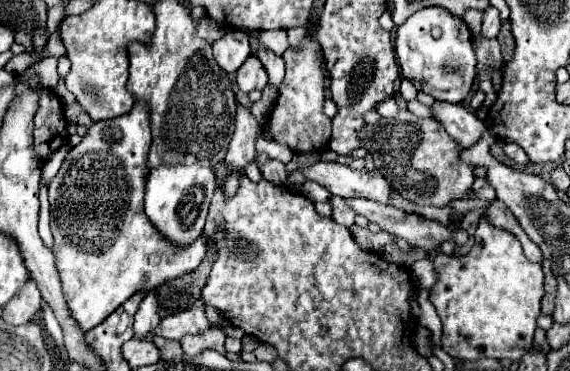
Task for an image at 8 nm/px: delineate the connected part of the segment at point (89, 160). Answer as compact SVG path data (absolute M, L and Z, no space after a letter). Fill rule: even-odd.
M133 105L125 117L93 123L83 141L71 149L57 177L49 185L51 231L55 237L53 255L61 275L61 287L69 315L75 319L83 333L105 321L121 303L125 303L125 299L133 295L133 291L149 293L161 285L161 281L169 281L195 271L207 253L203 237L197 239L193 249L173 249L173 245L169 245L169 241L165 241L157 229L153 229L153 225L149 225L149 219L143 211L147 181L145 157L149 153L149 145L149 117L145 117L145 109L141 109L141 105Z

